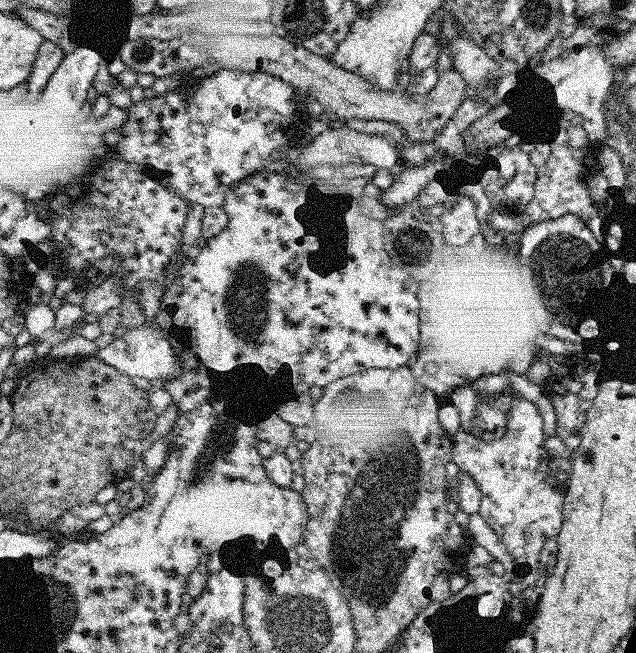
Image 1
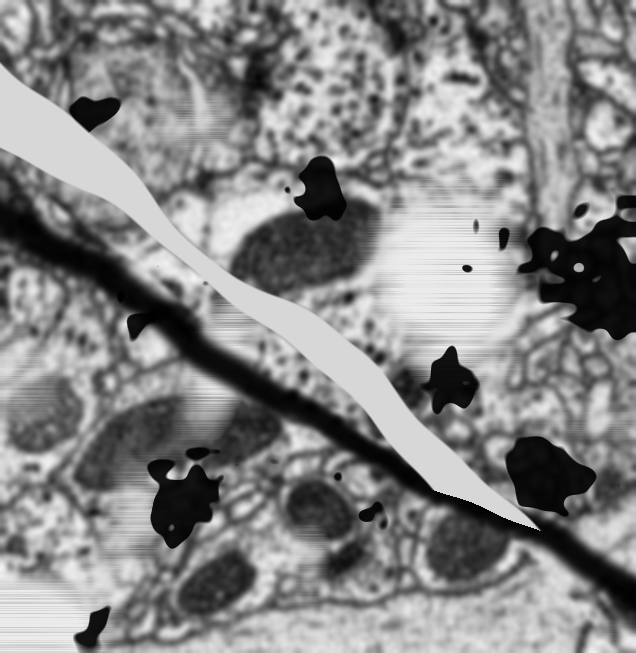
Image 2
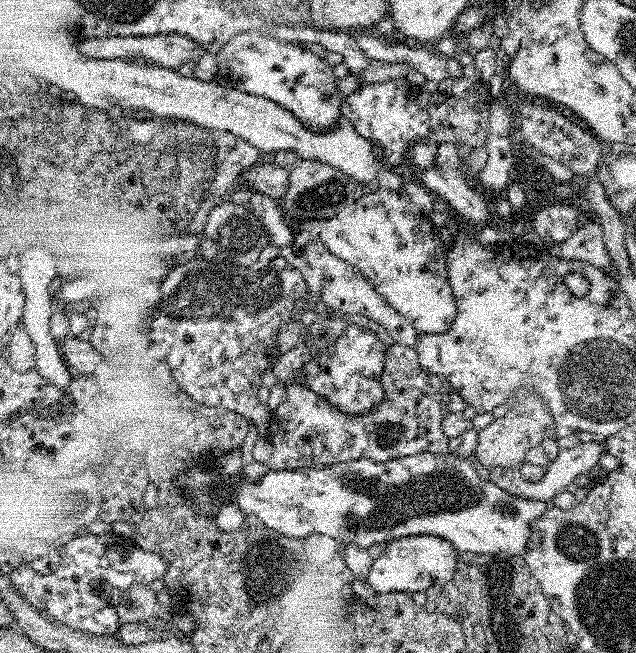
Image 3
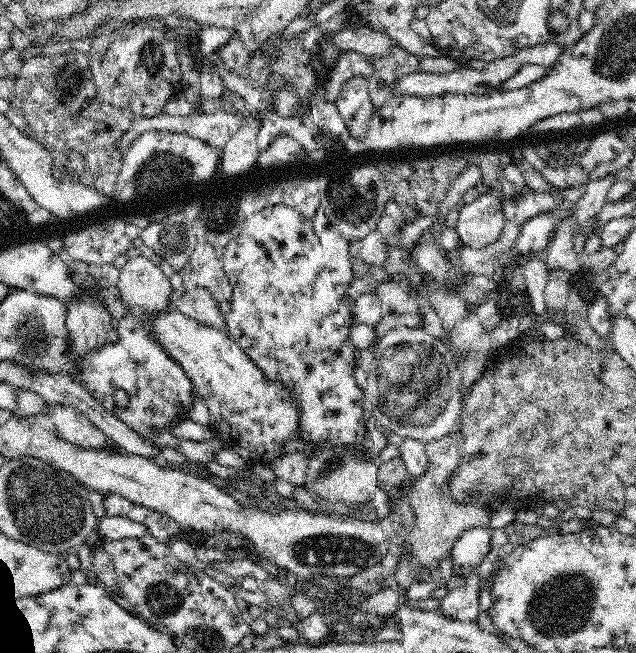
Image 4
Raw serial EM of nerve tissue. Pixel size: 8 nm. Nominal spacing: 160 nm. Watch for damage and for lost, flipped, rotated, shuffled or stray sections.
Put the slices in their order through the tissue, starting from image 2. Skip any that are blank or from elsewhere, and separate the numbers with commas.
2, 1, 4, 3

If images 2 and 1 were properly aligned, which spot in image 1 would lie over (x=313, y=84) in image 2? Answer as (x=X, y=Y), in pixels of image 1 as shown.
(x=98, y=245)

